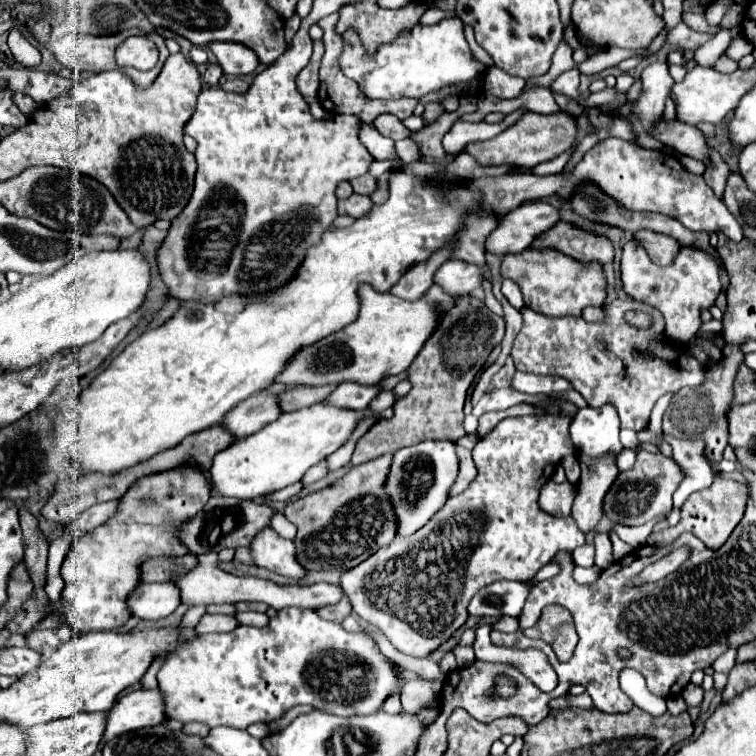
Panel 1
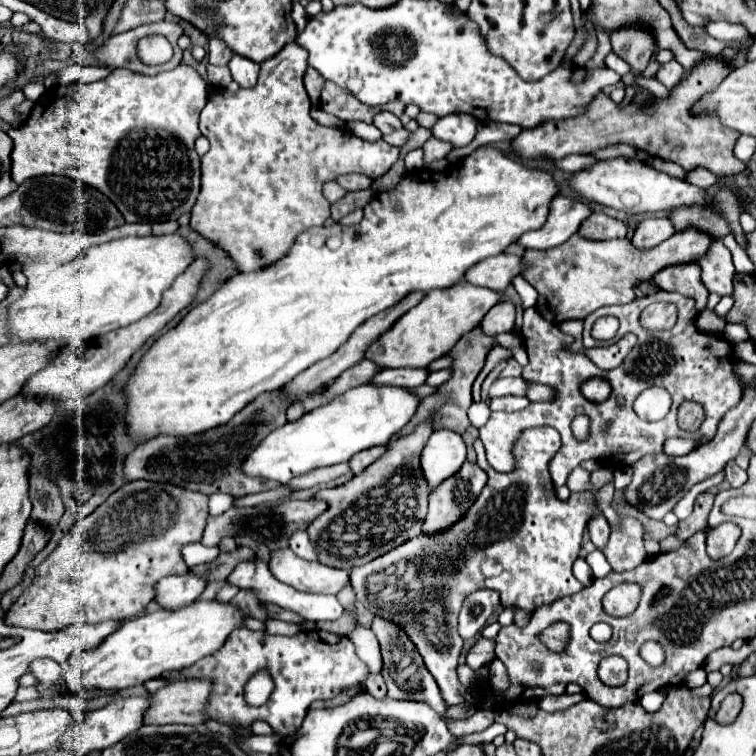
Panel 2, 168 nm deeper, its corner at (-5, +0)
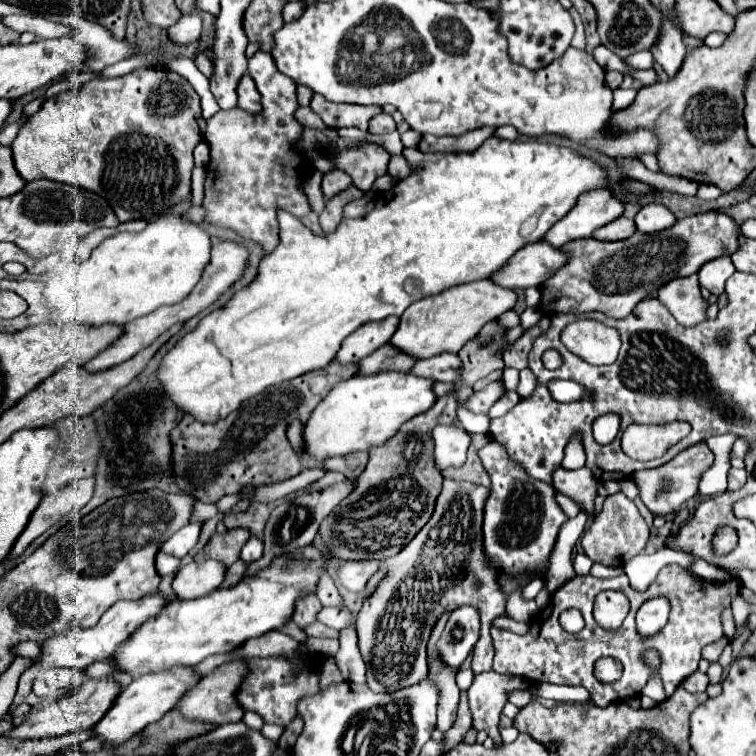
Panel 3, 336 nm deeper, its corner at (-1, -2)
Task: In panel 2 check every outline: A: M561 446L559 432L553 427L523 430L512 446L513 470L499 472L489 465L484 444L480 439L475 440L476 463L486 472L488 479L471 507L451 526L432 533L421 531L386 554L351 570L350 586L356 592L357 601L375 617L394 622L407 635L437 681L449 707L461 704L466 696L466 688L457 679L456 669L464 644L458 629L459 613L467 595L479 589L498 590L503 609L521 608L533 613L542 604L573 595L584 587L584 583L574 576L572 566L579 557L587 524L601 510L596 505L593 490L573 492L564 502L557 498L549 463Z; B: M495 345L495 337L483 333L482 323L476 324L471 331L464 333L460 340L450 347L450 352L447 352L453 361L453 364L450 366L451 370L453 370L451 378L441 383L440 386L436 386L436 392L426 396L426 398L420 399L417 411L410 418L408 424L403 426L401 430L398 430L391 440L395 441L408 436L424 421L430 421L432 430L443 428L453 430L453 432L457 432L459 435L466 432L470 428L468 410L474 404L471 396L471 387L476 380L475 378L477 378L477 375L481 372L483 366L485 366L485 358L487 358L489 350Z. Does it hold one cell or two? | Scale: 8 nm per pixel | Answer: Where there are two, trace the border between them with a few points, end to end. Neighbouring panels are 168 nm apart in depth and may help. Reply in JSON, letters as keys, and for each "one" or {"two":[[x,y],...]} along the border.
{"A":"one","B":"one"}

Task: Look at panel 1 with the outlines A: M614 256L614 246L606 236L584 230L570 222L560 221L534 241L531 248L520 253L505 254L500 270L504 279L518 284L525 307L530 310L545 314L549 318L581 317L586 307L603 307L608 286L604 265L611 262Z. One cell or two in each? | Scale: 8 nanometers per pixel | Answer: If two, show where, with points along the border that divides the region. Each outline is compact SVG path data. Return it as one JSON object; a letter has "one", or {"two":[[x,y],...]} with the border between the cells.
{"A":{"two":[[531,248],[554,247],[578,260],[597,260],[603,265]]}}

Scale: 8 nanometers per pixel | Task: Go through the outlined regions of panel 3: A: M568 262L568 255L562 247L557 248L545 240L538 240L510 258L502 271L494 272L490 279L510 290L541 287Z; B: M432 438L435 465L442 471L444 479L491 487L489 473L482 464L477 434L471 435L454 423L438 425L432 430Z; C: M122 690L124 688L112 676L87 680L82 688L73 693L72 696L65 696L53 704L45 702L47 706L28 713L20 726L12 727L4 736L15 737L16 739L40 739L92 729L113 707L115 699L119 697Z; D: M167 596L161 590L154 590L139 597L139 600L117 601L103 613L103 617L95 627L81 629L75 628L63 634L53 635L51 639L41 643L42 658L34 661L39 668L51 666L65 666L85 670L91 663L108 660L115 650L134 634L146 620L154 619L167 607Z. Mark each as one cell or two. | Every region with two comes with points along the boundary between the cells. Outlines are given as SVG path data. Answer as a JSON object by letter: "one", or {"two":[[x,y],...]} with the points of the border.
{"A":"one","B":{"two":[[472,435],[466,451],[465,461],[459,466],[446,467],[442,471]]},"C":"one","D":"one"}

